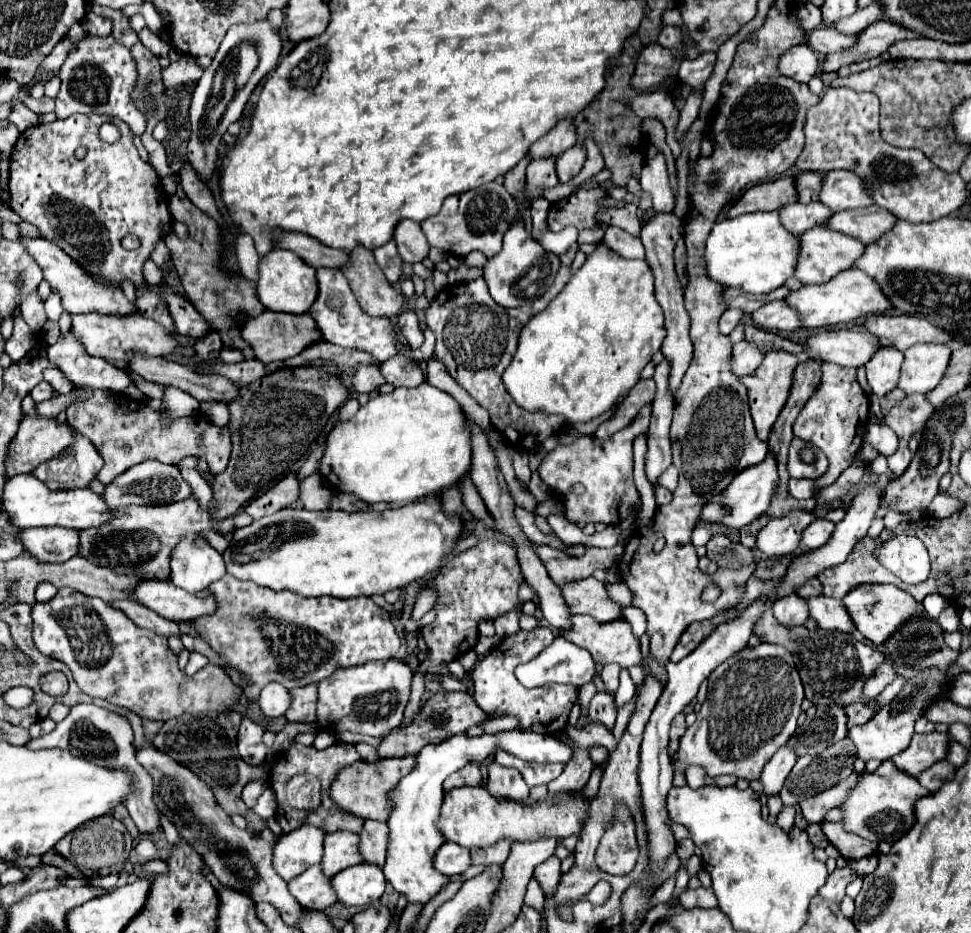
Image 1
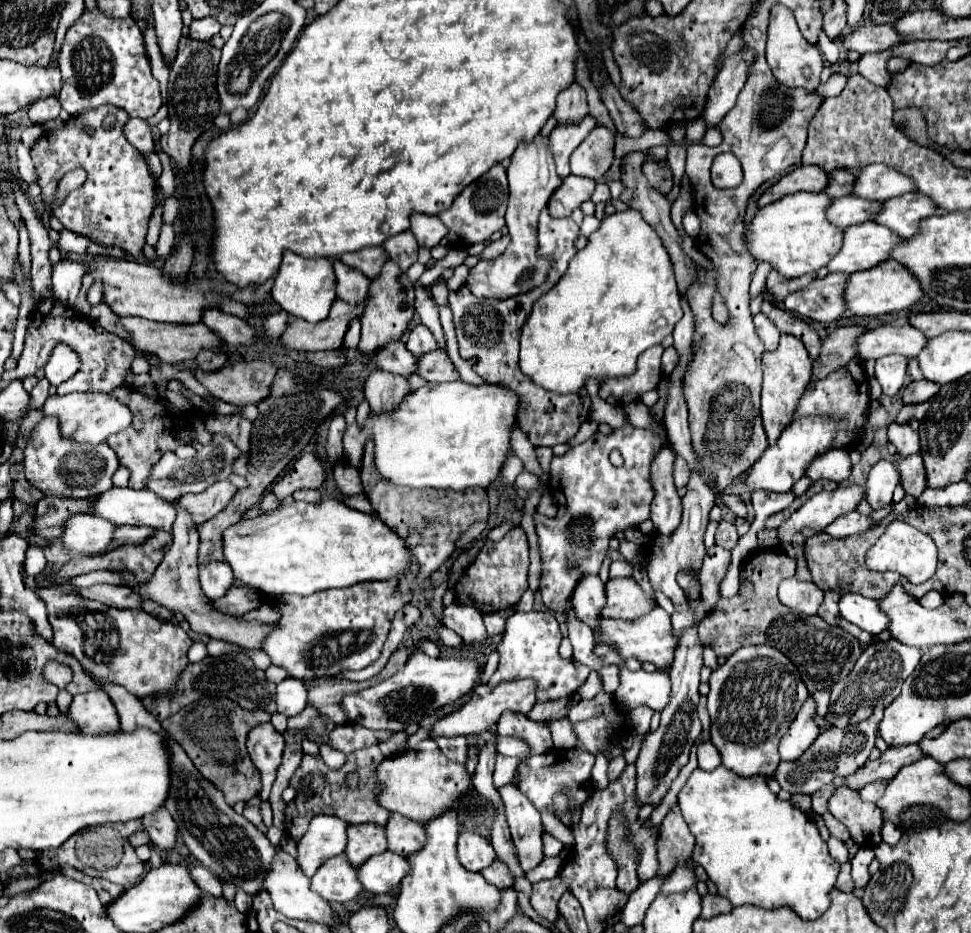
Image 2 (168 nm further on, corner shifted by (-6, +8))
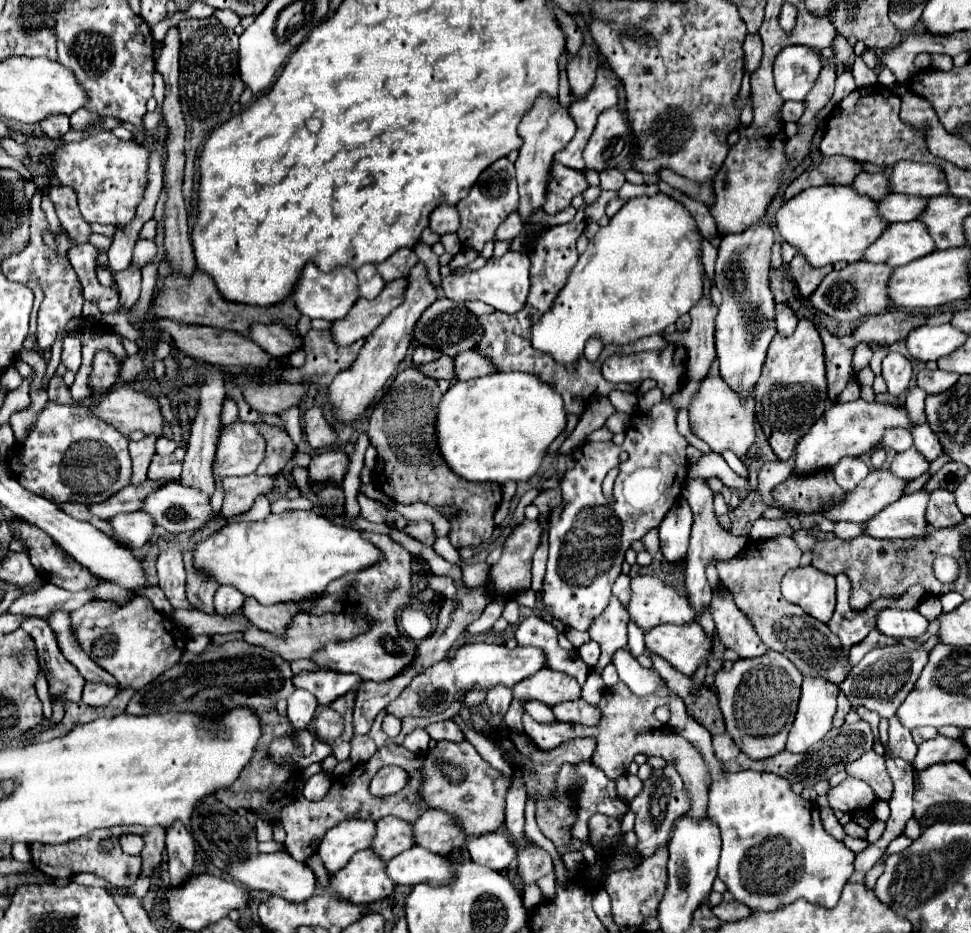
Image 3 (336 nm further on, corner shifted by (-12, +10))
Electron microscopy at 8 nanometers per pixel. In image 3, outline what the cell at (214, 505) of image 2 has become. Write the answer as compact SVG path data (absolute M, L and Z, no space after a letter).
M256 474L222 480L224 504L222 504L220 516L230 518L230 516L236 516L236 514L250 510L254 504L254 498L258 494L268 494L274 486L276 486L276 478L256 476Z

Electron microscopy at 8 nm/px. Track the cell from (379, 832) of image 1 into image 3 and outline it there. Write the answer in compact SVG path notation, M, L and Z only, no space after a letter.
M426 810L420 820L412 824L414 844L436 854L450 854L464 844L466 834L452 824L452 816L440 810Z

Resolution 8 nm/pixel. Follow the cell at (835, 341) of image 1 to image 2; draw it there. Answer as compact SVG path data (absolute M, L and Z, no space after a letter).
M880 326L866 332L864 338L858 340L858 358L878 360L886 354L902 354L906 358L916 358L928 344L928 338L916 330L914 326L894 328L894 326Z

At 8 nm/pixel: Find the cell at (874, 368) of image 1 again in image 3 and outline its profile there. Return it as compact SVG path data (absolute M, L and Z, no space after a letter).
M890 352L882 362L882 376L888 384L888 392L892 396L900 396L908 390L912 378L912 364L906 356L898 352Z

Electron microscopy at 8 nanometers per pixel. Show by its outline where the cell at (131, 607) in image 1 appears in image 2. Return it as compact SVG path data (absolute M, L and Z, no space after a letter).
M98 584L90 588L78 588L76 590L82 598L88 600L98 600L106 606L114 608L140 608L140 596L132 588L120 588L120 586L108 586L108 584Z

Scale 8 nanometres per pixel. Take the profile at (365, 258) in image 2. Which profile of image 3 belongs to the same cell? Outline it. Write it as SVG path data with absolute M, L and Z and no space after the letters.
M400 248L400 252L394 252L388 260L384 260L384 264L376 264L376 270L380 272L380 276L384 276L386 282L390 282L396 278L404 278L416 262L418 258L412 248Z

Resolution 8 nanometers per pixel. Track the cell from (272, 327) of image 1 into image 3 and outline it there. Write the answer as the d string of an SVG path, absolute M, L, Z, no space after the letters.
M398 278L388 282L376 300L358 298L348 316L332 322L332 340L336 340L340 346L350 346L352 342L368 336L384 320L384 316L402 302L406 290L404 284L406 278Z

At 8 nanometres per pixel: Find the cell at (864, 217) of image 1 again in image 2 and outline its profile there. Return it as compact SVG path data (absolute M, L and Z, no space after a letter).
M914 192L886 200L882 214L878 214L876 222L888 226L904 238L912 238L920 232L922 218L934 216L936 210L936 204L926 194Z

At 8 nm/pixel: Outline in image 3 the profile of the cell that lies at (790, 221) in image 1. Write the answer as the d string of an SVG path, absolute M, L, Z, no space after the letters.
M888 194L878 202L878 212L886 222L908 222L916 220L924 212L926 200L904 194Z

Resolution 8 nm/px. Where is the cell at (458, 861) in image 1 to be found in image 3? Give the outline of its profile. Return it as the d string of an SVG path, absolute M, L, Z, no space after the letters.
M504 832L472 836L466 840L466 850L476 864L488 866L496 872L506 870L518 852L514 842L510 838L506 838Z

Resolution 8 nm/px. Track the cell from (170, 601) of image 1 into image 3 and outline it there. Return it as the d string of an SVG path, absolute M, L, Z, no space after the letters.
M244 600L240 612L258 628L264 628L272 634L284 632L284 628L292 622L292 614L286 610L284 604L272 604L272 606L262 606L258 600Z

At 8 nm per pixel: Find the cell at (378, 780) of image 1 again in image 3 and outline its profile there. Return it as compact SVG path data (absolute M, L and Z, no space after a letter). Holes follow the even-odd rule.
M436 742L434 748L426 752L424 766L422 766L422 782L420 782L420 798L428 804L430 810L444 810L448 812L456 826L462 828L466 836L480 836L498 830L504 824L504 806L506 806L506 792L510 788L510 780L506 780L498 770L494 770L488 762L480 758L476 748L470 742ZM436 758L444 760L450 768L462 768L464 780L454 784L442 772L442 768L434 762Z

